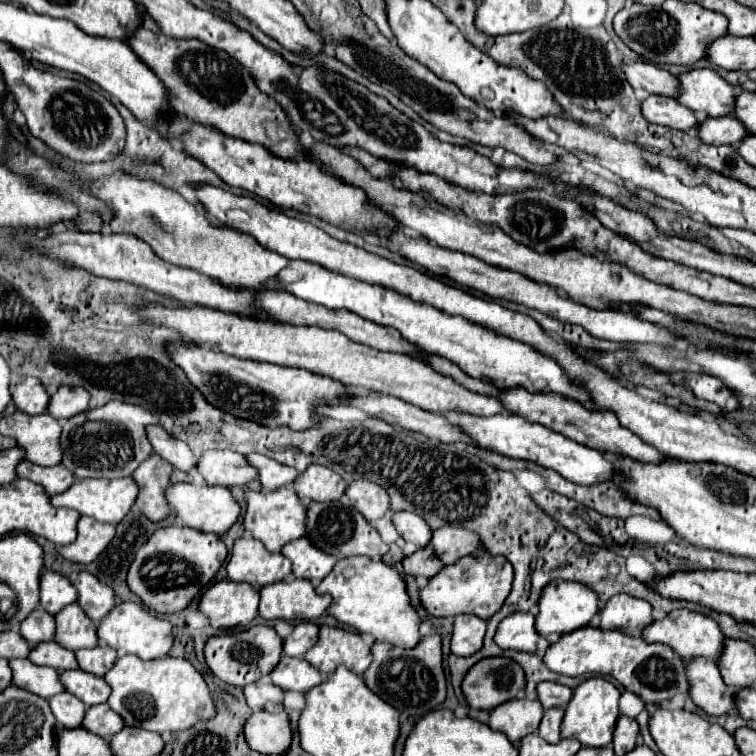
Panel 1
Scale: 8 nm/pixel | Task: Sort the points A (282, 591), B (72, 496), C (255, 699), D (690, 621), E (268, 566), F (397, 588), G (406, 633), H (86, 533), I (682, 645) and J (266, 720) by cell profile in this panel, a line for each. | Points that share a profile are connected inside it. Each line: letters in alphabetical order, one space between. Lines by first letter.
A
B
C
D I
E
F G
H
J

